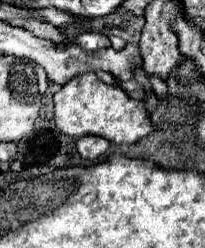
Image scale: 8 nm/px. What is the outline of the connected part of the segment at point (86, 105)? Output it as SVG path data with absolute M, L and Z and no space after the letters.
M93 72L73 76L59 92L55 92L53 102L55 124L59 132L75 140L83 136L101 136L115 144L135 144L153 130L149 114L141 100L129 98L121 86L105 84Z

